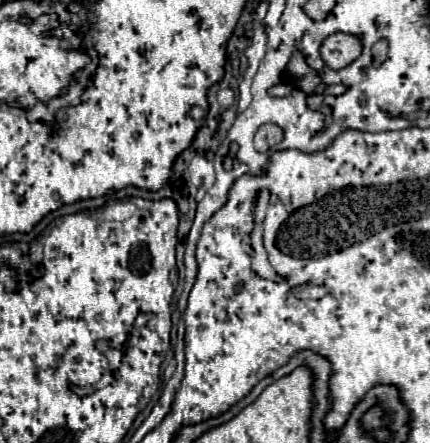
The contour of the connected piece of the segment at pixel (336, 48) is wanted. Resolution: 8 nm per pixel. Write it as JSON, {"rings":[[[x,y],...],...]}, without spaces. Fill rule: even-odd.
{"rings":[[[338,32],[324,40],[324,46],[320,48],[320,52],[324,54],[322,56],[324,62],[332,70],[340,70],[340,68],[352,64],[362,54],[362,40],[358,36]]]}

